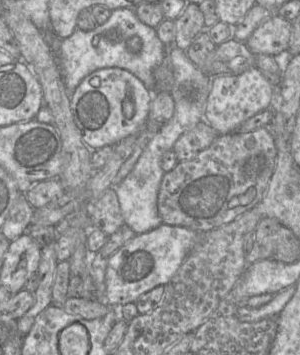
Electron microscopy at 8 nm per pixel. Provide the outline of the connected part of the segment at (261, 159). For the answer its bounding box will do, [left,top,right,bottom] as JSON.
[158,127,275,233]

